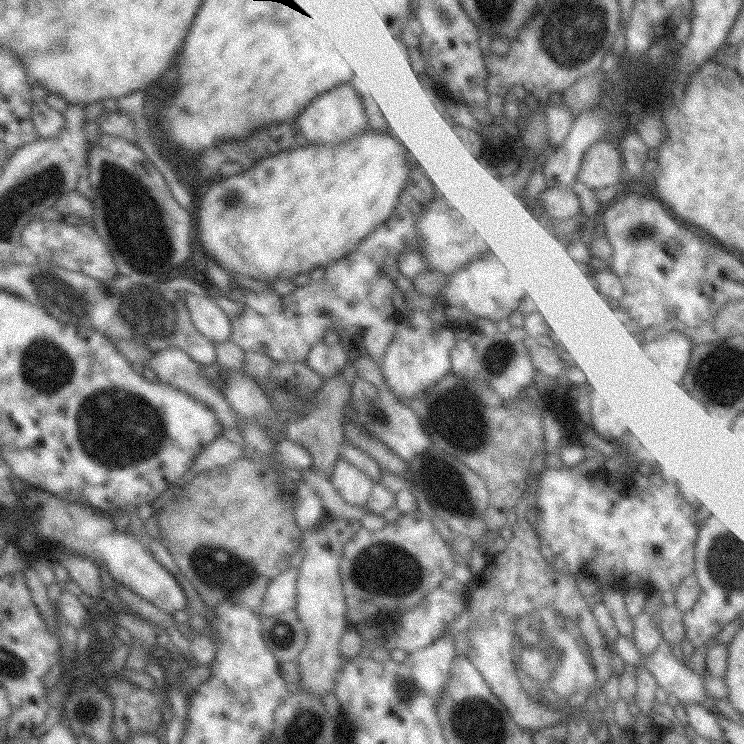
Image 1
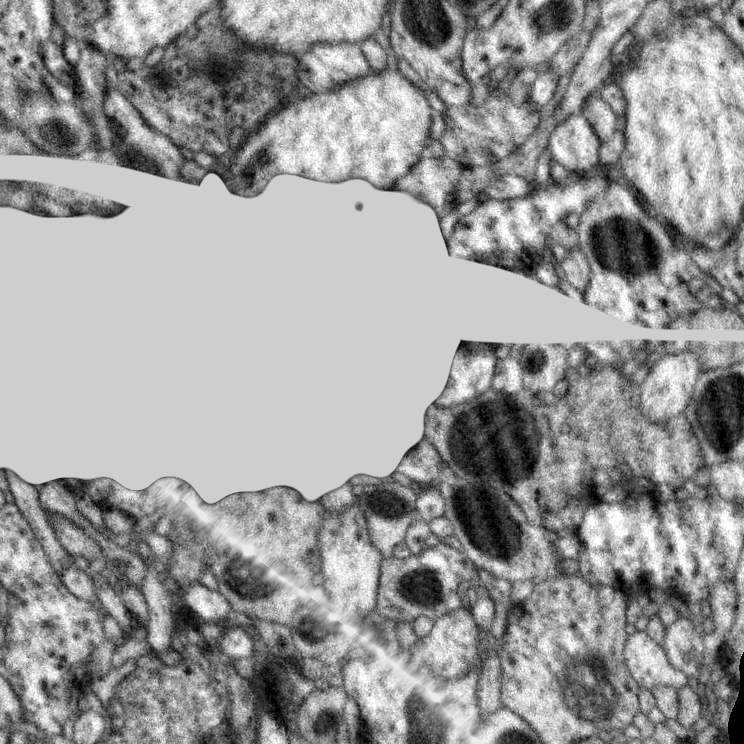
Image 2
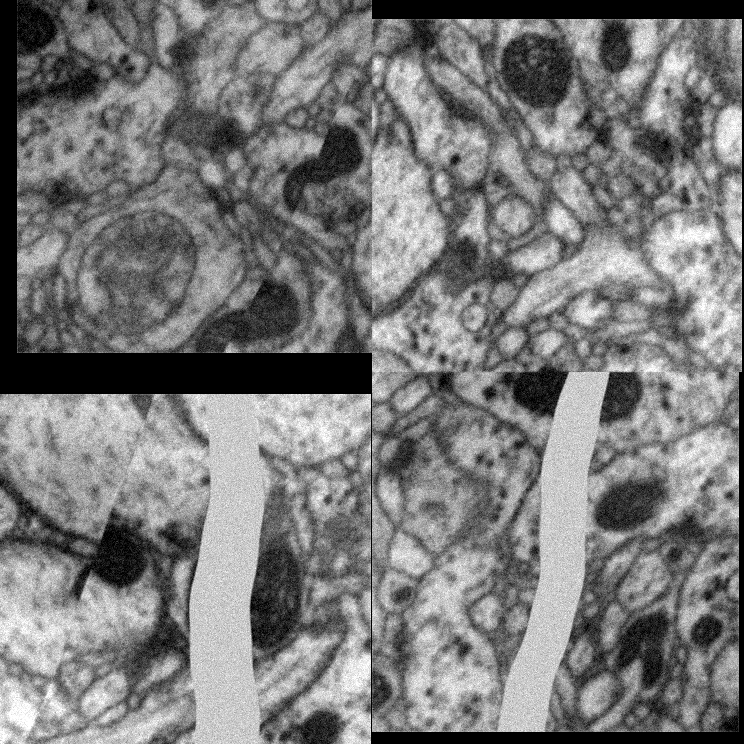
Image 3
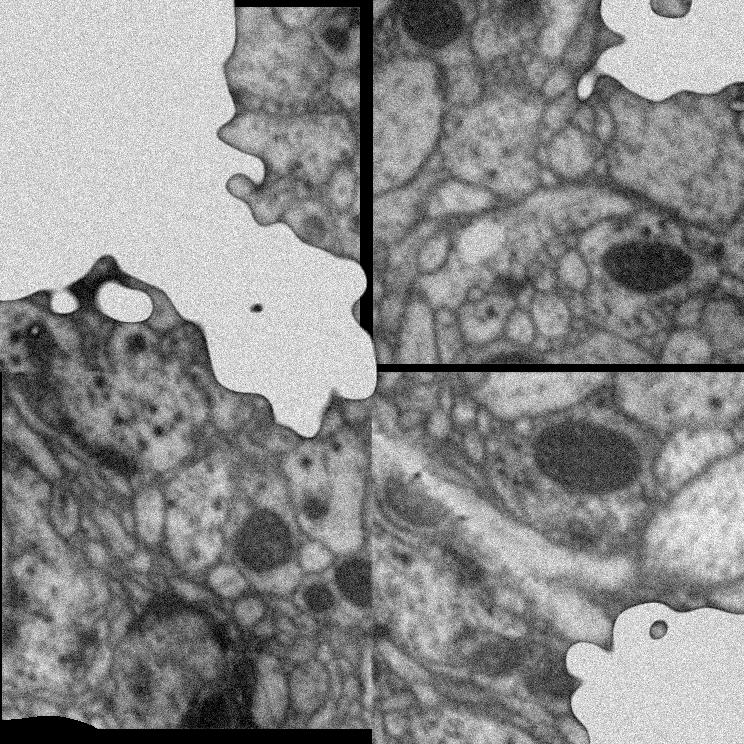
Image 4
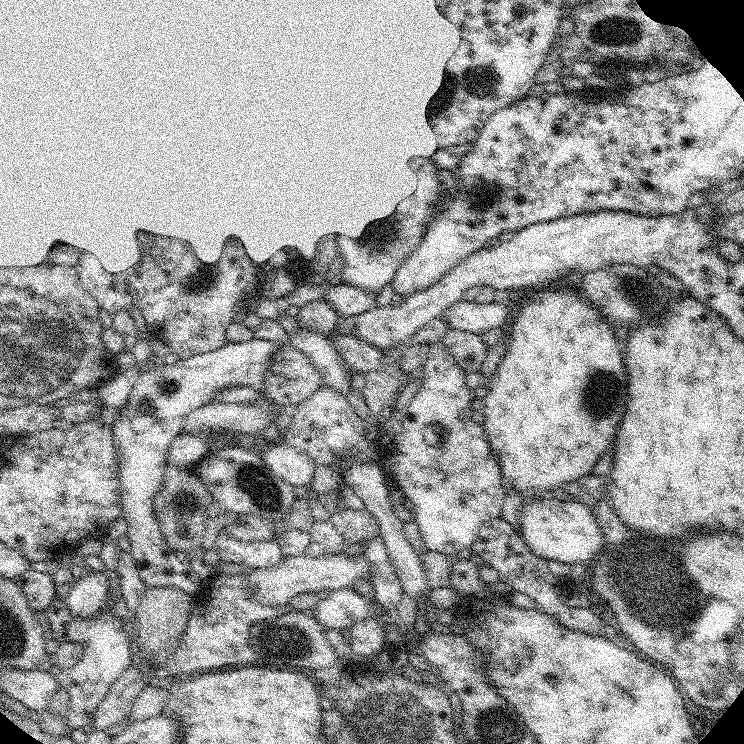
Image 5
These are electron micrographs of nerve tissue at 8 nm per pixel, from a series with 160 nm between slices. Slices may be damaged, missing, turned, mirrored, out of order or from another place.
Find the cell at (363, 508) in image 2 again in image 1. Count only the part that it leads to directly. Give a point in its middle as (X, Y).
(350, 483)

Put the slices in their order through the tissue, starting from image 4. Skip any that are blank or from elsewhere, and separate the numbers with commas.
4, 2, 1, 3, 5

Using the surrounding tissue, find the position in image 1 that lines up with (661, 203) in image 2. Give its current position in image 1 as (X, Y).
(688, 203)

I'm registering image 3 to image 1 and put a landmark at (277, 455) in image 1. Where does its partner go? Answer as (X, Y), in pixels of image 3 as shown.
(417, 418)

